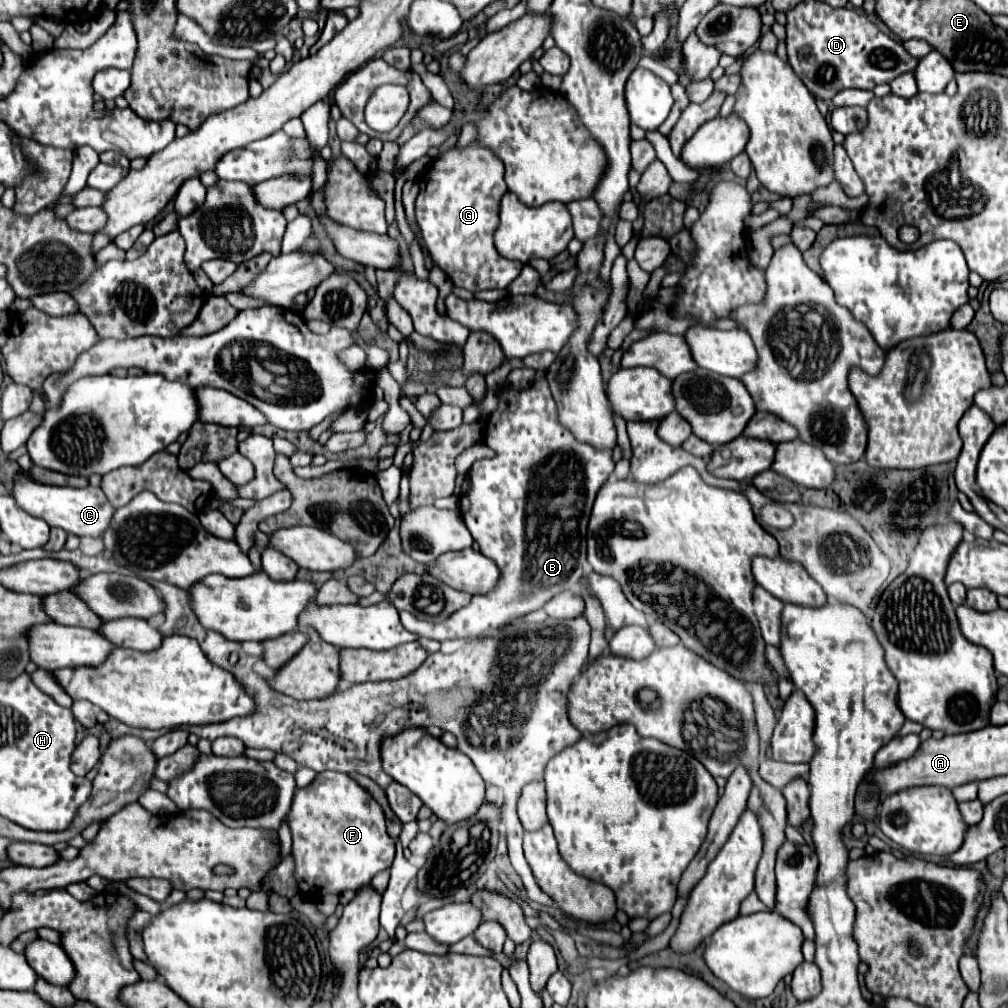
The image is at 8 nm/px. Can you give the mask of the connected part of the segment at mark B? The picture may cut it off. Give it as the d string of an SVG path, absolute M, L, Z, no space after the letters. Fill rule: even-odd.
M546 378L536 380L530 388L516 390L502 386L498 392L498 408L488 416L484 444L496 452L494 458L476 460L468 472L470 488L460 496L460 512L472 534L480 544L480 552L496 562L502 570L502 582L484 596L472 596L470 606L450 614L442 622L426 622L410 612L400 612L400 622L406 630L422 634L432 640L476 640L488 628L496 630L514 618L542 608L554 594L570 590L584 576L586 564L586 526L598 488L614 472L612 450L594 448L580 442L558 420L558 408L550 394Z

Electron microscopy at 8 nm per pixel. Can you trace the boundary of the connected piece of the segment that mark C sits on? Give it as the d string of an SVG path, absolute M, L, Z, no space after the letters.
M20 474L16 484L14 484L14 500L16 504L32 514L48 522L52 528L62 528L68 534L74 536L92 536L92 538L102 538L102 534L110 528L112 516L116 508L104 498L100 488L86 486L86 488L70 488L70 486L46 486L40 482L30 480L26 474Z

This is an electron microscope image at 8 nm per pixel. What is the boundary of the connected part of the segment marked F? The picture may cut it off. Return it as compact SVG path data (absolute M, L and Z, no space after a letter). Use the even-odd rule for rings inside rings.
M320 772L306 788L298 788L294 794L292 808L286 816L292 832L292 858L294 858L294 878L300 894L308 900L318 902L326 894L342 894L344 890L360 890L368 886L370 880L390 868L394 858L394 840L386 834L386 822L382 808L374 802L362 786L358 786L348 774L340 772Z

